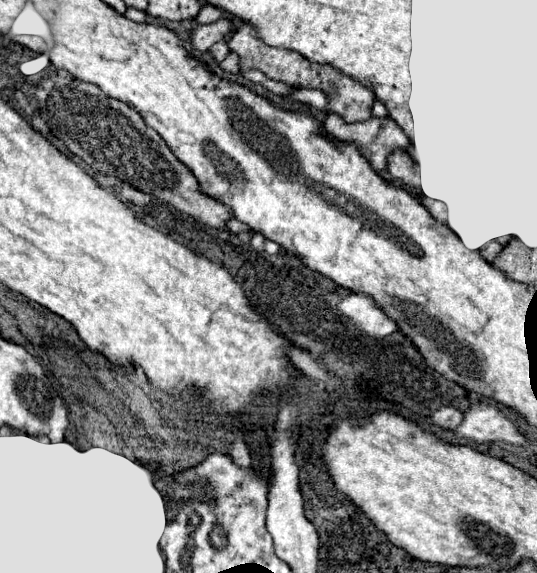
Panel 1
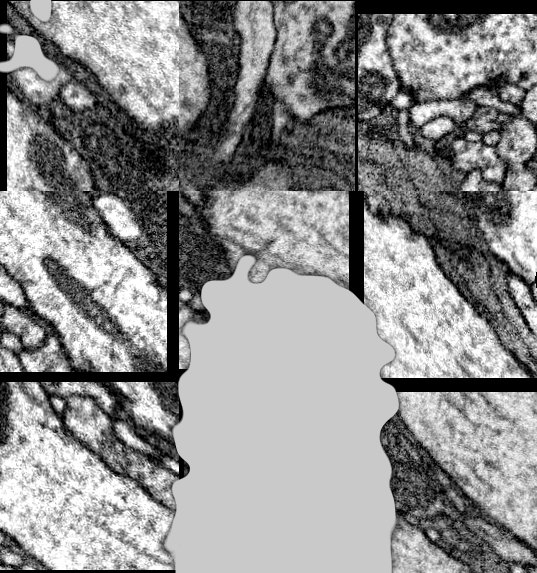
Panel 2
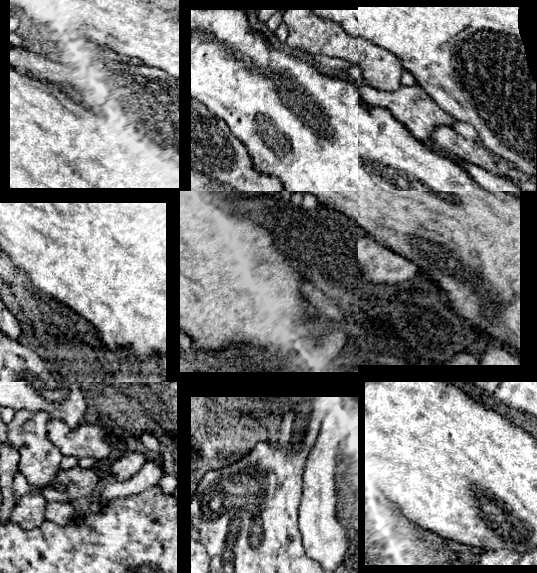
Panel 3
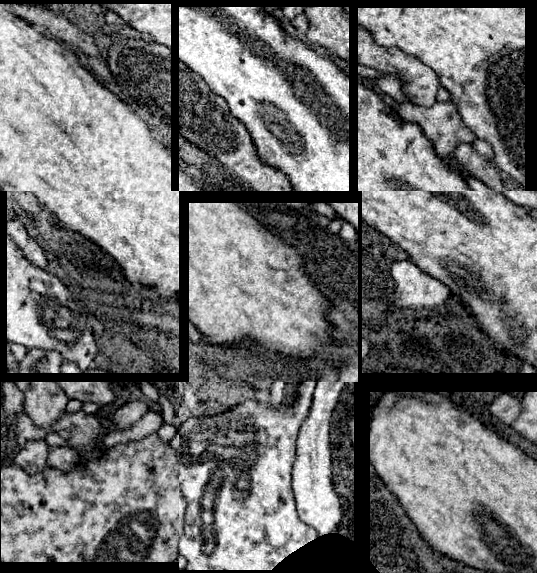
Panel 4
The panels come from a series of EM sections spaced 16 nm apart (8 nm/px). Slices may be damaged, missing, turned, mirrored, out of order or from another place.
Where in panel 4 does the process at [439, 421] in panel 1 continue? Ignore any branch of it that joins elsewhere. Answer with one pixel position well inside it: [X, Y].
[506, 407]

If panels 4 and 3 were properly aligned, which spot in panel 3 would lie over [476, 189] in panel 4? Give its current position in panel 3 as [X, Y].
[472, 173]

